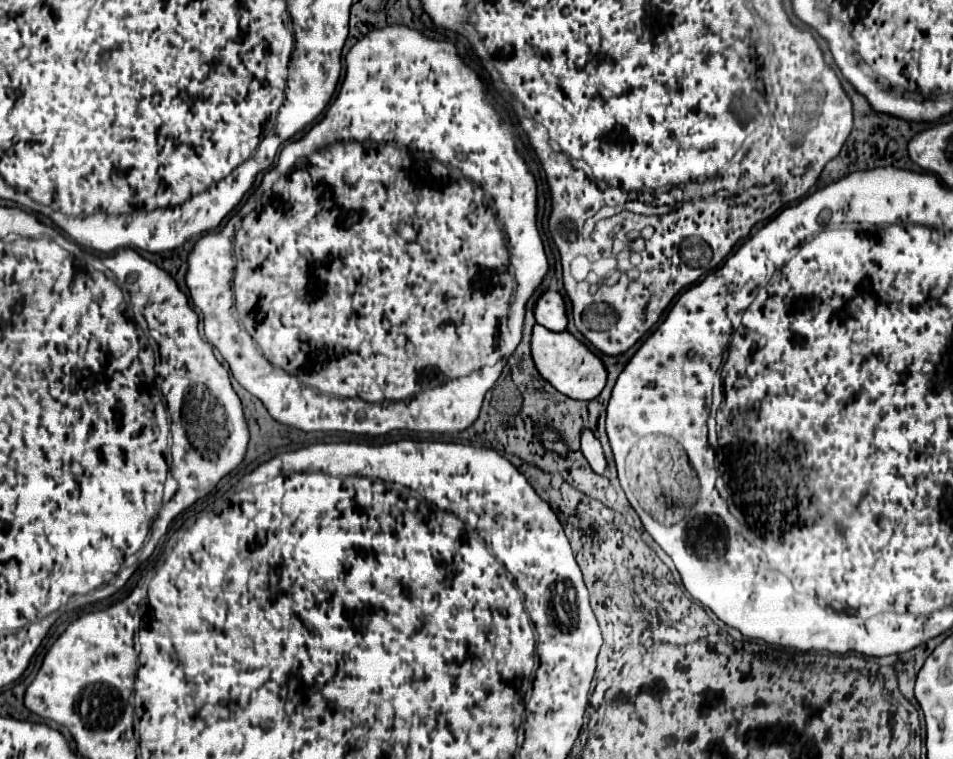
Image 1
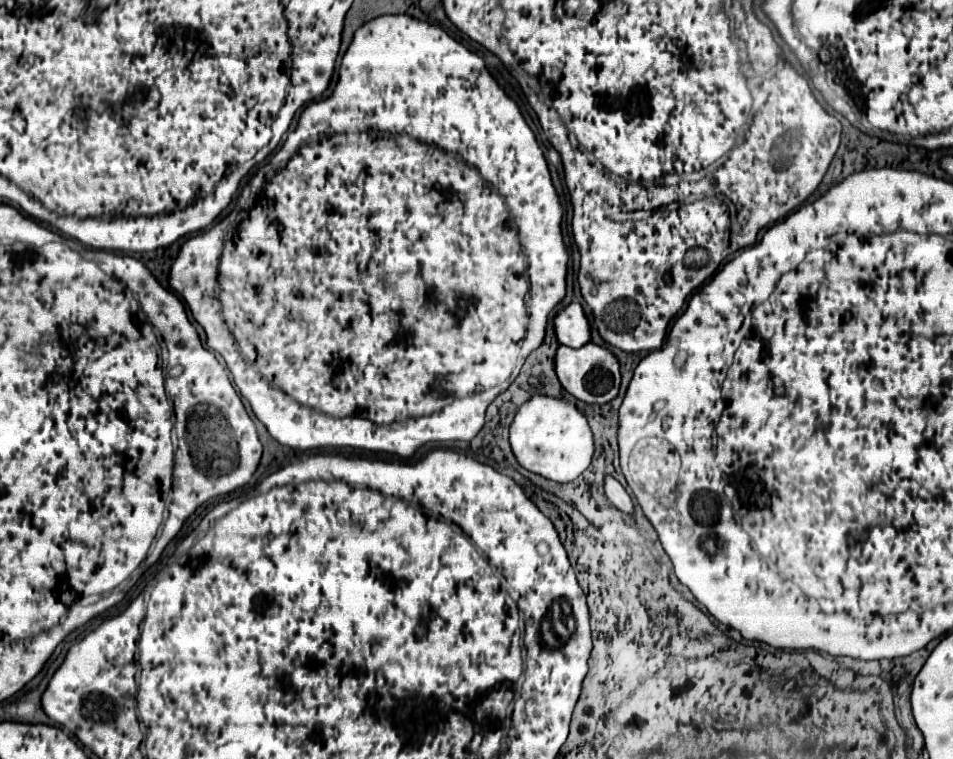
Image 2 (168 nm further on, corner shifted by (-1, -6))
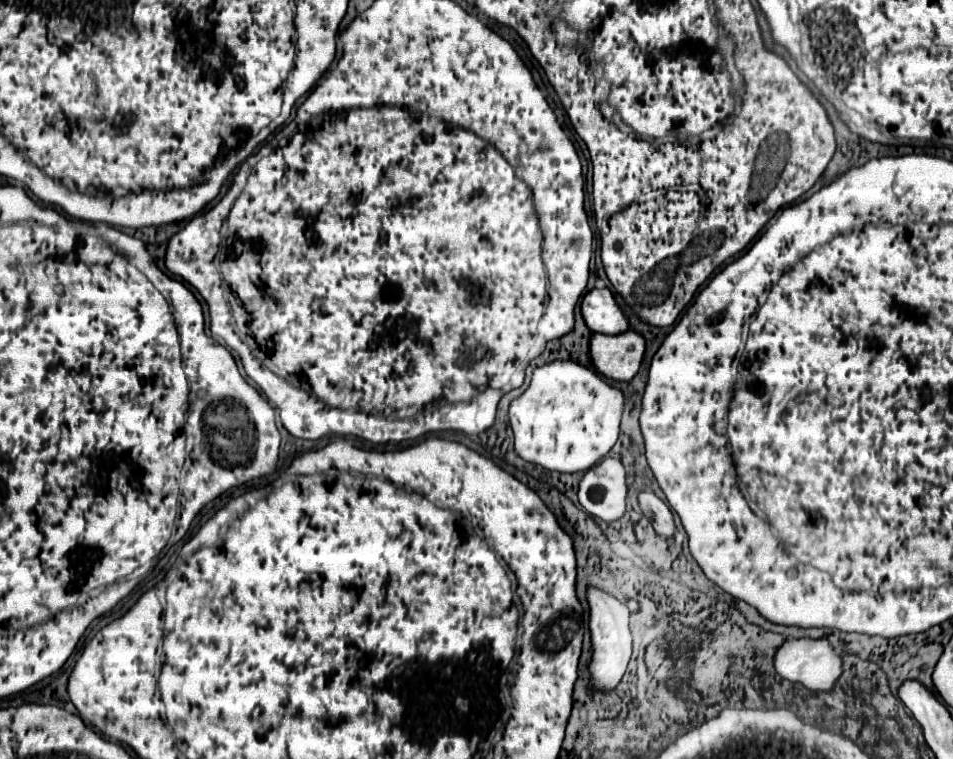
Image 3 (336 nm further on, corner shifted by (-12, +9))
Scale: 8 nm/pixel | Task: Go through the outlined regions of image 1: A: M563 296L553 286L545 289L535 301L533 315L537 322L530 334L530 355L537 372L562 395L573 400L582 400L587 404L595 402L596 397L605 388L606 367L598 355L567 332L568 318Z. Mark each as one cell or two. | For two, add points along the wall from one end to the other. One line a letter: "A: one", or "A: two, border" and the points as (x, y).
A: two, border (537, 323), (554, 331), (566, 330)

